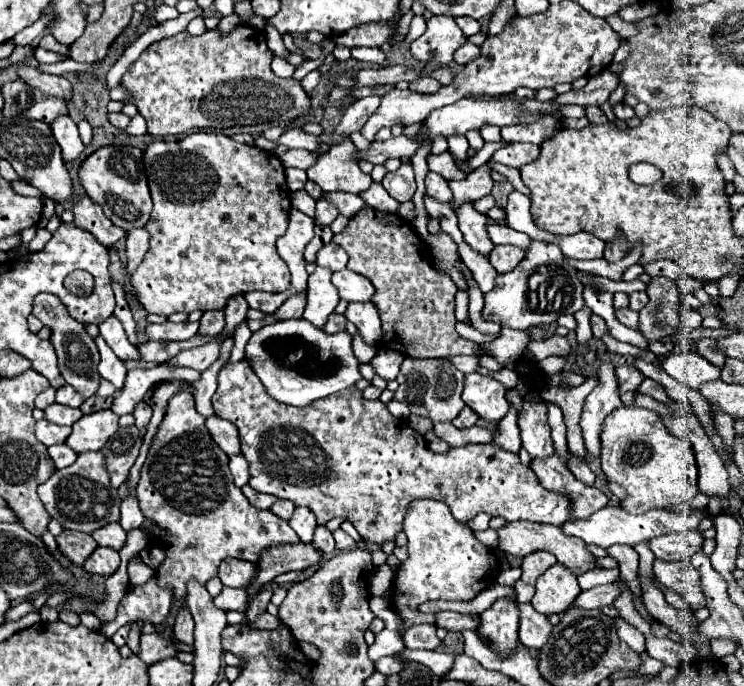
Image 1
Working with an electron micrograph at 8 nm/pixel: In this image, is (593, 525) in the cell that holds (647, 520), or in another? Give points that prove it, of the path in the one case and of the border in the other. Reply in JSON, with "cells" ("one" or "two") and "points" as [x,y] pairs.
{"cells":"one","points":[[635,522]]}

